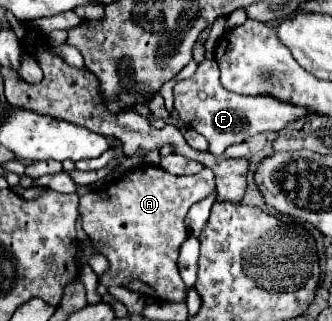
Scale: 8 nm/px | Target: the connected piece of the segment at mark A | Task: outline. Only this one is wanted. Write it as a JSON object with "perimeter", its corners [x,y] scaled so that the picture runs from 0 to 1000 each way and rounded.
{"perimeter":[[[443,514],[443,545],[425,545],[425,558],[352,558],[310,589],[241,611],[238,670],[250,720],[274,751],[298,757],[304,794],[316,794],[328,813],[328,838],[298,863],[298,882],[316,894],[364,888],[431,925],[461,925],[479,938],[557,938],[557,882],[545,875],[533,838],[539,769],[569,738],[557,670],[581,632],[623,614],[642,589],[648,551],[636,526],[605,526],[593,545],[533,551],[485,520]]]}

